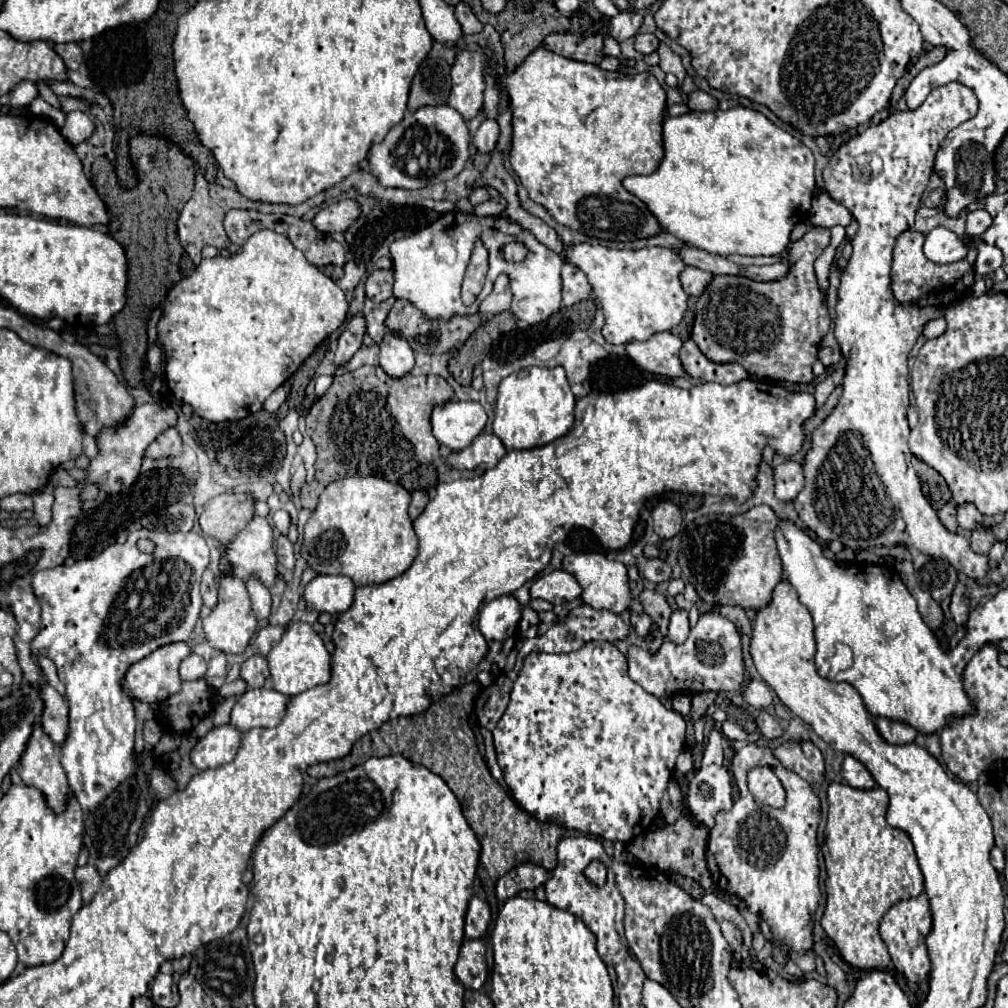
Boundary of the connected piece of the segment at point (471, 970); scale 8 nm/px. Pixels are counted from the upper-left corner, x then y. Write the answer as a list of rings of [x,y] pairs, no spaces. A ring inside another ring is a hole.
[[[465,940],[455,964],[455,976],[469,990],[479,990],[487,978],[483,940]]]

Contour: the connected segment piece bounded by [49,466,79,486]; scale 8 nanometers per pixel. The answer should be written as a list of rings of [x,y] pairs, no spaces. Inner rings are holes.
[[[61,466],[51,474],[51,480],[49,480],[49,482],[51,482],[53,486],[59,486],[59,484],[61,484],[61,486],[77,486],[77,484],[79,484],[79,482],[75,482]]]

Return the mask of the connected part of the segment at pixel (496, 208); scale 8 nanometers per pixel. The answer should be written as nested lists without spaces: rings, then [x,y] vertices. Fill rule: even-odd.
[[[487,200],[487,202],[483,202],[483,204],[479,204],[479,206],[475,208],[475,214],[477,214],[477,216],[501,216],[503,210],[505,210],[505,206],[503,206],[501,202],[497,202],[497,200]]]

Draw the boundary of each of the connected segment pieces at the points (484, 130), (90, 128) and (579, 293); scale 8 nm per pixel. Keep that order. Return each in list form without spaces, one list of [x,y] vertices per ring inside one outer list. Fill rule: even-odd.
[[[485,120],[477,134],[473,136],[473,146],[483,152],[483,154],[489,154],[495,150],[497,146],[497,138],[499,138],[499,124],[495,120]]]
[[[69,112],[65,116],[65,124],[61,128],[61,134],[73,146],[79,146],[81,142],[87,142],[93,136],[93,132],[95,132],[95,122],[85,112]]]
[[[565,264],[561,270],[561,280],[563,280],[563,304],[573,306],[579,300],[585,300],[591,296],[591,286],[587,282],[587,276],[573,268],[571,264]]]

